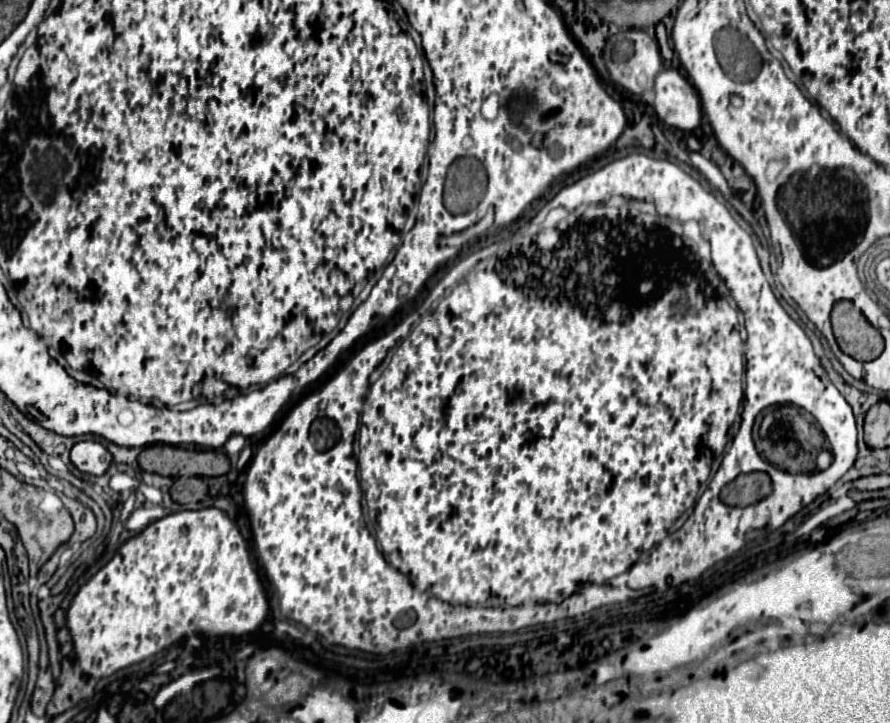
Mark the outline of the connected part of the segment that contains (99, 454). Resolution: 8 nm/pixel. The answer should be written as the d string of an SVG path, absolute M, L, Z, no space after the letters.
M79 441L71 449L71 463L89 475L103 475L111 465L111 453L95 441Z

